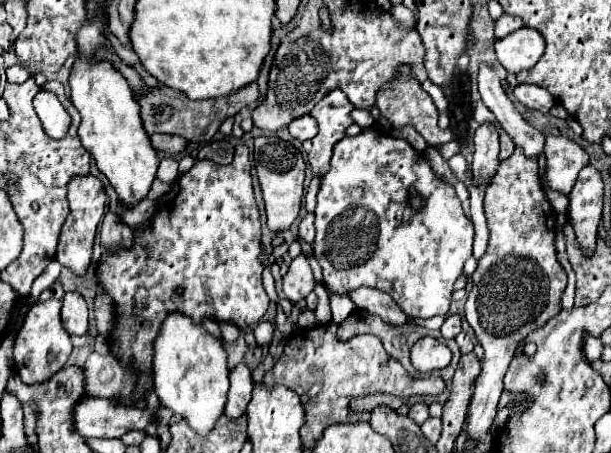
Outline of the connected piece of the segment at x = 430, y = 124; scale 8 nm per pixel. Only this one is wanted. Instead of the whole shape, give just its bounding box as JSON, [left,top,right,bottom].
[377,74,453,146]

